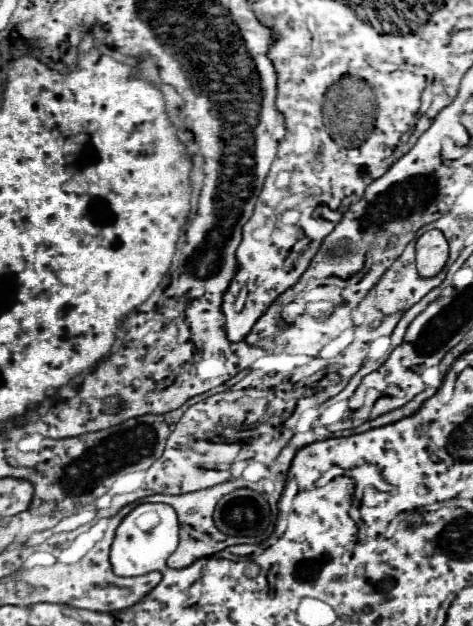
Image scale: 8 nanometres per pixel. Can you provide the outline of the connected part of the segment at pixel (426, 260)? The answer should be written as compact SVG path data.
M424 233L416 243L416 265L420 277L436 277L448 261L449 244L444 233Z

